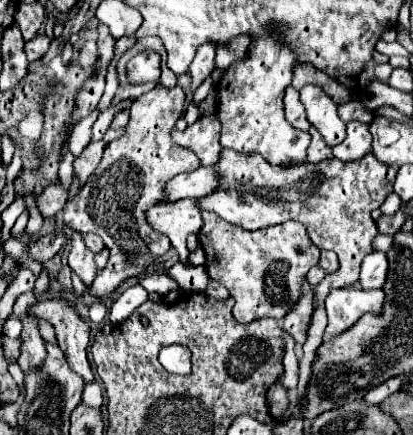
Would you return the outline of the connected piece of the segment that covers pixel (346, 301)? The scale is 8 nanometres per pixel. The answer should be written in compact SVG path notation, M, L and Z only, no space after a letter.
M335 289L333 293L329 293L329 297L325 299L325 307L327 307L327 329L325 329L325 339L337 337L343 331L347 331L351 325L357 323L357 319L363 313L377 313L383 305L385 293L383 289L371 289L371 291L363 291L363 289Z

